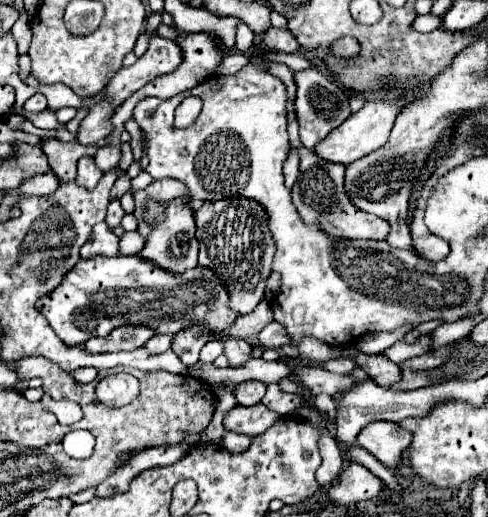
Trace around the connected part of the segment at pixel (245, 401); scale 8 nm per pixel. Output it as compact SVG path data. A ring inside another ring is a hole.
M250 380L246 384L238 384L236 386L236 402L240 406L254 406L262 400L262 396L266 394L266 386L262 382L256 382L256 380Z

